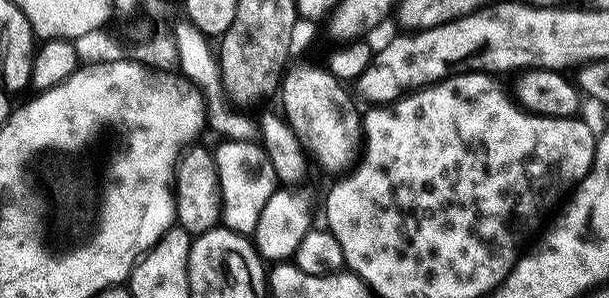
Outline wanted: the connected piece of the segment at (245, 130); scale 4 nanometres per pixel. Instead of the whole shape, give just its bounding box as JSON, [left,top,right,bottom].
[172,19,259,141]

